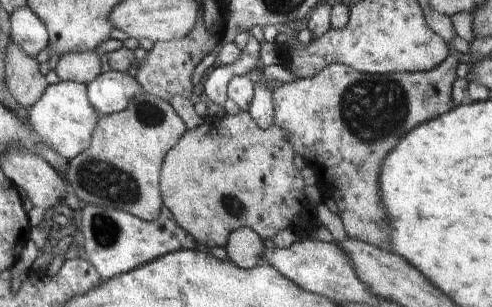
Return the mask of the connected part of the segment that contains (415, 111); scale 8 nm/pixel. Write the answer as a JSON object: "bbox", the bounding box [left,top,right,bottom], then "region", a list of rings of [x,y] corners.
{"bbox":[272,49,462,252],"region":[[[451,49],[448,57],[429,72],[391,73],[370,75],[353,67],[333,63],[319,74],[308,79],[299,79],[272,90],[274,124],[283,127],[289,134],[295,154],[301,154],[317,174],[319,186],[326,196],[334,198],[339,207],[339,217],[349,237],[394,252],[391,246],[389,213],[380,195],[380,172],[386,155],[413,129],[424,122],[449,112],[453,105],[452,86],[457,78],[455,71],[461,63],[462,54]]]}

